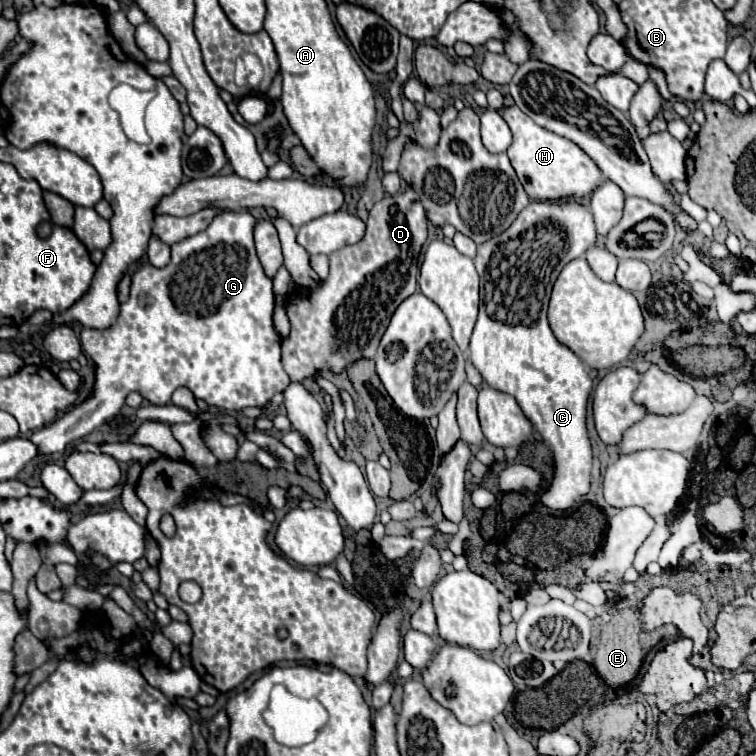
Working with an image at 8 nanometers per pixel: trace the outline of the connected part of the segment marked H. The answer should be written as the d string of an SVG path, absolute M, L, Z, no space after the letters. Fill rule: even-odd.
M518 106L504 108L502 116L506 118L514 134L514 142L508 150L508 158L530 200L542 202L542 200L560 200L560 198L586 198L598 186L602 186L604 182L602 170L574 142L538 126Z

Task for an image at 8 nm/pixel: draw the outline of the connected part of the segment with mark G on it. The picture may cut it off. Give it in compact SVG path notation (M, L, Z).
M220 212L206 230L172 244L172 260L168 266L156 268L150 262L138 266L138 270L132 274L130 298L120 306L116 322L104 330L82 330L82 350L96 364L94 388L82 404L74 406L50 426L44 426L28 436L42 446L42 454L64 452L68 444L82 440L94 428L114 418L130 392L138 392L144 400L164 406L170 402L172 392L178 386L186 386L208 406L224 408L228 412L242 412L248 406L268 404L274 394L282 392L290 384L290 378L280 362L282 338L272 320L272 280L266 276L254 250L254 222L256 220L250 212Z

